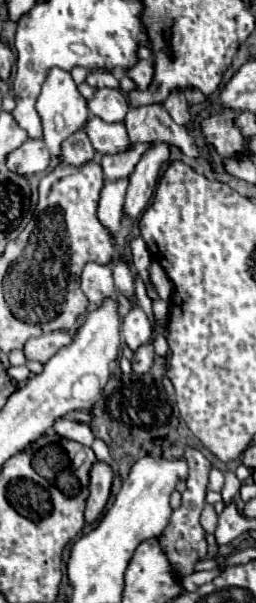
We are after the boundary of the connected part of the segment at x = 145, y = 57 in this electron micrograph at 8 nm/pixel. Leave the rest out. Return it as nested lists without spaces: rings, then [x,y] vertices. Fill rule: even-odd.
[[[147,45],[139,49],[139,61],[137,61],[135,69],[127,71],[127,77],[131,77],[139,85],[141,91],[145,91],[149,87],[149,83],[153,81],[153,55]]]

